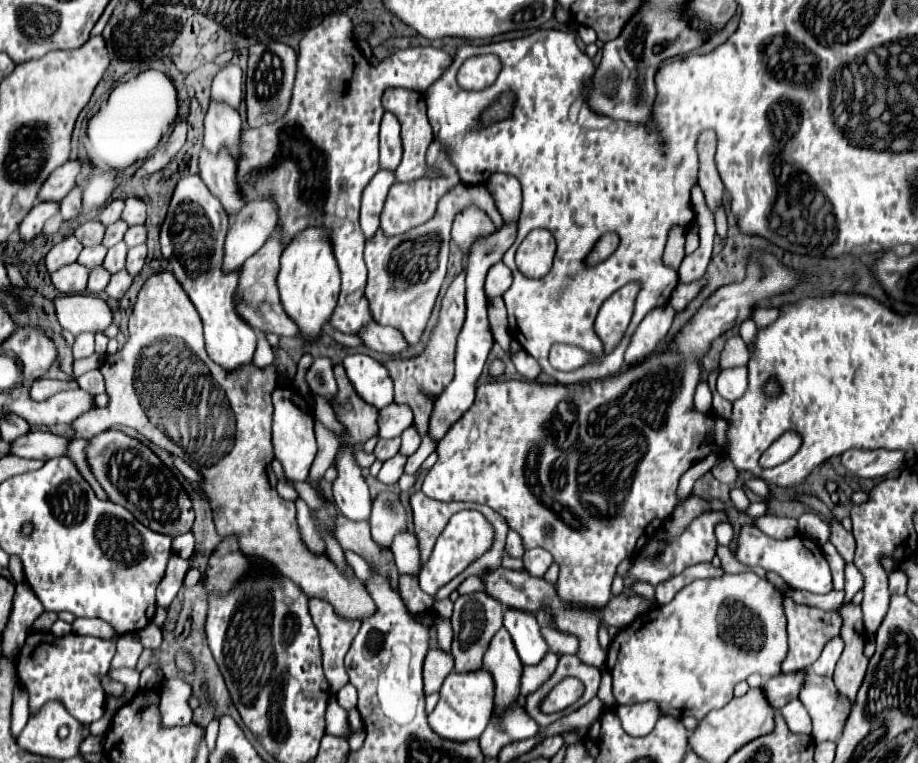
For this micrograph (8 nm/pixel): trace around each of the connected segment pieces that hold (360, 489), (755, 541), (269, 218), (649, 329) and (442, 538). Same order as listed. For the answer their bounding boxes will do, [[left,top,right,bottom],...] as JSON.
[[333,448,371,520],[735,526,833,594],[223,200,277,272],[625,304,675,366],[419,510,495,596]]

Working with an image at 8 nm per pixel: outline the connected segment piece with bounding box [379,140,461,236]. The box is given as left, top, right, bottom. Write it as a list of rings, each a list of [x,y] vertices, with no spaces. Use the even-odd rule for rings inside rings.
[[[433,140],[429,150],[427,150],[427,164],[433,168],[439,168],[443,172],[441,178],[437,180],[415,180],[415,182],[395,182],[389,190],[389,196],[385,200],[383,206],[383,214],[381,214],[381,232],[385,232],[385,236],[395,236],[401,232],[407,232],[427,220],[431,220],[437,212],[437,202],[441,196],[445,196],[445,192],[453,190],[461,180],[457,176],[457,168],[453,168],[449,156],[445,156],[445,150],[441,148],[439,140]]]

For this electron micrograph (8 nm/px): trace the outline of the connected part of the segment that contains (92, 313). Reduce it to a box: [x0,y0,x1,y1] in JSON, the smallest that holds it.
[53,294,111,332]

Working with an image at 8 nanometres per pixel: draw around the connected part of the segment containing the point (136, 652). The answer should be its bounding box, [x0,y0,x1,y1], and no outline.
[111,634,143,670]

